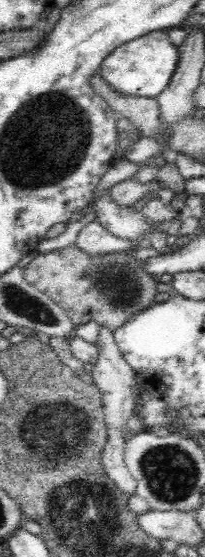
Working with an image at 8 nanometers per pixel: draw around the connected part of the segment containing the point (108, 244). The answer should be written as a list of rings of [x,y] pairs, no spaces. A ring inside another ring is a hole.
[[[97,220],[80,230],[74,245],[90,255],[123,252],[123,250],[135,250],[138,247],[137,242],[113,236],[101,223],[97,223]]]

